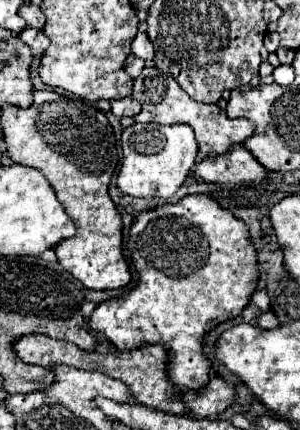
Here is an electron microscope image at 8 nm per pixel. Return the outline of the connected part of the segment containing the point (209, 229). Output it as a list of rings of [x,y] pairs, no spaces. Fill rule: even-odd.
[[[189,194],[177,204],[141,212],[129,228],[129,242],[125,248],[133,260],[139,282],[129,294],[101,302],[93,310],[89,326],[105,334],[119,350],[135,350],[143,344],[165,346],[171,352],[167,374],[173,384],[181,390],[205,388],[211,370],[211,362],[203,352],[205,336],[221,322],[237,318],[257,288],[259,264],[247,226],[207,194]]]

